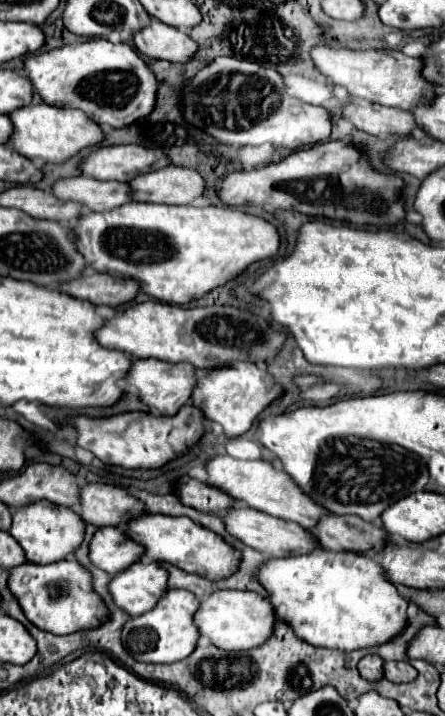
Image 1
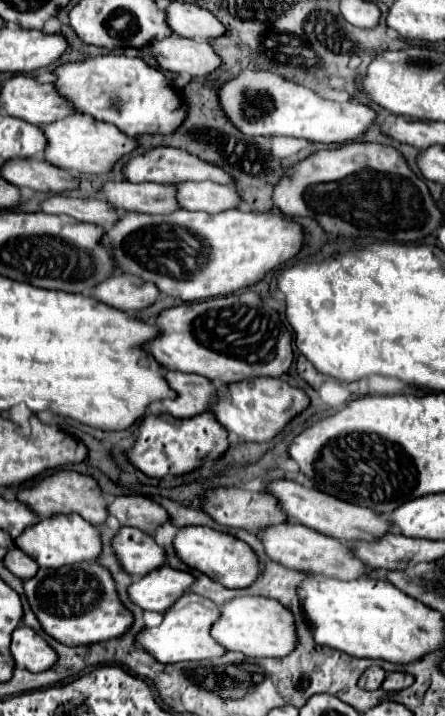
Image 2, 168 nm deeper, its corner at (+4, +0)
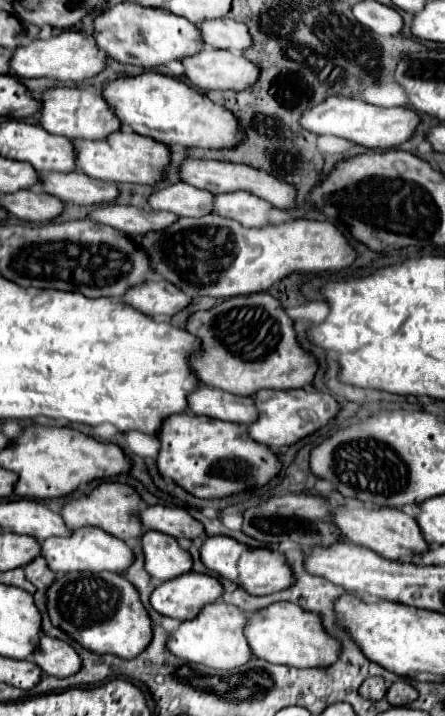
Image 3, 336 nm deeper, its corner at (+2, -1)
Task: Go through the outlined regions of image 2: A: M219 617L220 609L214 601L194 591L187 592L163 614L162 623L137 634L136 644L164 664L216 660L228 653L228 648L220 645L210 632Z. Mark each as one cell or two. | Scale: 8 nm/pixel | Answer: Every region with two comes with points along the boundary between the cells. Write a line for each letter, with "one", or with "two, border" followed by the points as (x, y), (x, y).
A: one

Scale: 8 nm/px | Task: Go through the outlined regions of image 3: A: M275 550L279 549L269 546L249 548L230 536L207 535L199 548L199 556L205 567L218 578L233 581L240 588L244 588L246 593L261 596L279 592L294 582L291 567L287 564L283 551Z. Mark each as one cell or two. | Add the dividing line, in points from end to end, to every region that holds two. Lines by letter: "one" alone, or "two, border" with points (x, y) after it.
A: one

